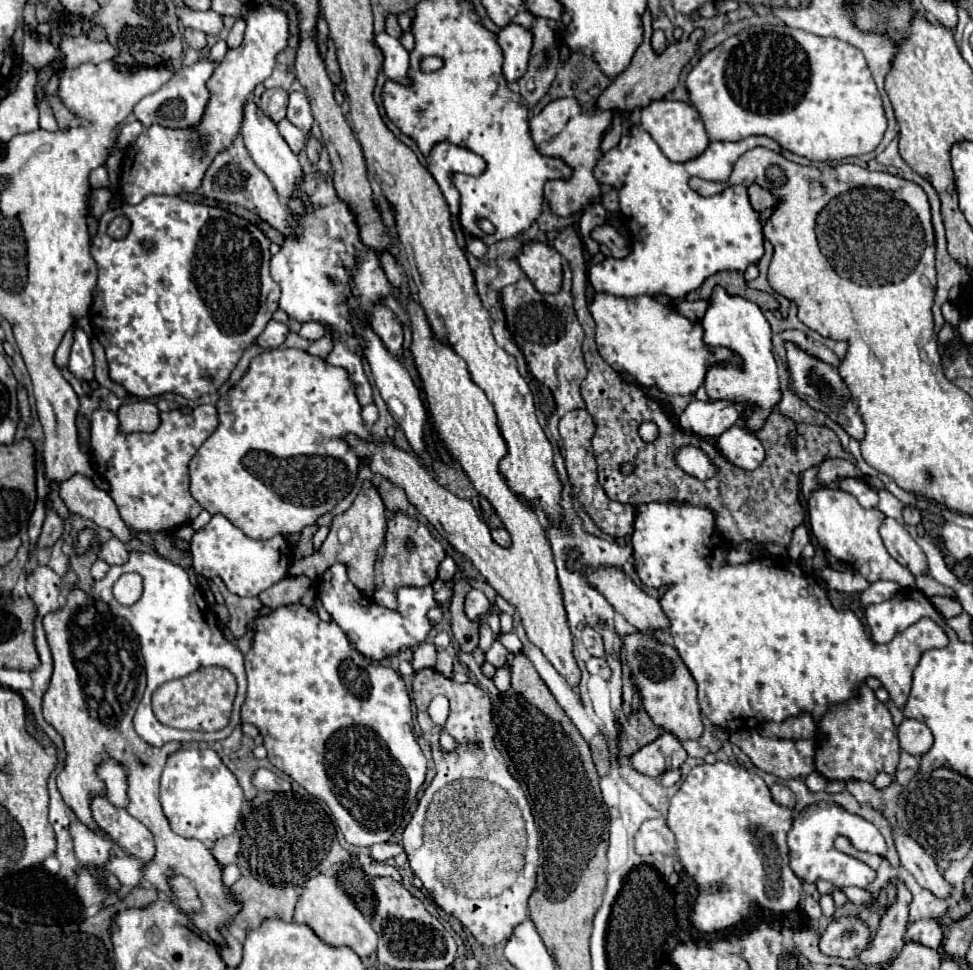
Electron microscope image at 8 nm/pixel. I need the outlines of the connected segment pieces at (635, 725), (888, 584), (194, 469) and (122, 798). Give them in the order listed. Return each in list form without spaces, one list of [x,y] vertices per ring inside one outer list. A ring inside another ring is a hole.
[[[641,709],[639,713],[633,713],[633,715],[629,715],[629,719],[623,727],[623,733],[619,737],[621,753],[625,757],[631,757],[635,751],[639,751],[647,743],[655,741],[661,733],[665,733],[665,729],[655,725],[651,721],[651,717],[645,713],[645,709]]]
[[[877,581],[877,583],[873,583],[867,591],[861,593],[861,603],[863,603],[863,605],[871,605],[871,603],[887,601],[887,599],[891,599],[899,589],[901,589],[901,585],[897,585],[895,581]]]
[[[269,349],[251,361],[245,377],[217,403],[219,427],[199,447],[189,463],[191,495],[211,515],[221,513],[251,539],[271,539],[275,533],[287,537],[313,525],[317,517],[331,511],[355,483],[359,459],[345,443],[347,433],[369,439],[361,419],[349,373],[327,365],[323,359],[299,349]]]
[[[113,759],[101,763],[97,775],[107,783],[107,799],[115,807],[127,805],[127,769]]]

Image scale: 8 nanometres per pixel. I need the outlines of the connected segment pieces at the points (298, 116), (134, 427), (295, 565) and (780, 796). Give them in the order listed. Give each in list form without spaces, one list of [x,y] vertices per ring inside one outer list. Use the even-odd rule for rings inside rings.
[[[293,91],[289,93],[289,107],[287,107],[287,119],[299,127],[301,131],[309,133],[313,127],[313,115],[311,115],[311,107],[309,101],[305,97],[305,93]]]
[[[141,399],[135,403],[125,403],[117,411],[119,417],[119,429],[123,433],[135,433],[135,431],[147,431],[151,433],[159,425],[159,409],[157,405]]]
[[[365,481],[363,489],[355,497],[353,505],[343,515],[333,517],[331,527],[329,527],[329,535],[327,535],[323,547],[319,551],[315,551],[311,557],[293,561],[291,567],[289,567],[289,575],[307,575],[309,579],[317,579],[325,573],[327,567],[331,567],[333,563],[339,561],[347,567],[347,575],[349,575],[351,583],[361,593],[373,595],[373,589],[375,589],[375,561],[377,561],[377,549],[383,543],[383,531],[385,531],[385,507],[383,507],[381,495],[371,481]],[[343,529],[349,529],[349,539],[347,541],[341,541],[341,537],[339,537],[339,533]]]
[[[775,783],[775,785],[771,787],[771,795],[773,795],[773,801],[775,801],[777,805],[783,805],[783,807],[793,809],[793,805],[795,805],[795,797],[793,797],[793,791],[787,789],[785,785]]]

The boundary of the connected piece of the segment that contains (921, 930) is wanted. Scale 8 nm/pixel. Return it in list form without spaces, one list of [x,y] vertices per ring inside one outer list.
[[[919,919],[907,927],[905,941],[917,941],[925,947],[939,949],[943,943],[943,927],[935,919]]]

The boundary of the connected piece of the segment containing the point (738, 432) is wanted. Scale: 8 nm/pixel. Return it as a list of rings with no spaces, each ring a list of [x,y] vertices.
[[[739,425],[729,427],[717,439],[717,448],[731,463],[747,471],[757,469],[765,459],[761,441],[755,435],[741,429]]]

